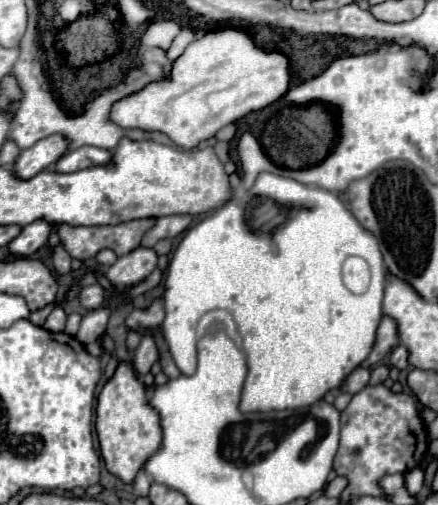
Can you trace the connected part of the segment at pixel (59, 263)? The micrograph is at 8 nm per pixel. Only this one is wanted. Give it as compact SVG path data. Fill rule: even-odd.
M57 244L53 248L53 266L57 274L69 274L71 272L71 256L65 252L63 244Z

